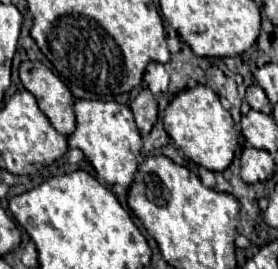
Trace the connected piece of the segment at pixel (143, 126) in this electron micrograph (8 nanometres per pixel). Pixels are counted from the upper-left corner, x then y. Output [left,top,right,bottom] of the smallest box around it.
[131,88,157,134]

